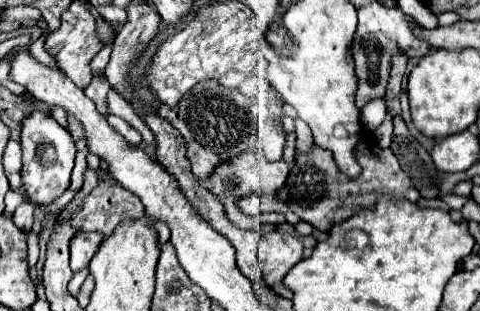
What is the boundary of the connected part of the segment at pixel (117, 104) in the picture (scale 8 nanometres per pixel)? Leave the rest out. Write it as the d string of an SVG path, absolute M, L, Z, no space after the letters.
M111 90L107 95L107 103L110 114L114 114L128 121L143 137L143 143L155 147L157 141L155 141L155 135L153 131L145 125L143 120L139 118L133 111L132 106L127 103L115 90Z

